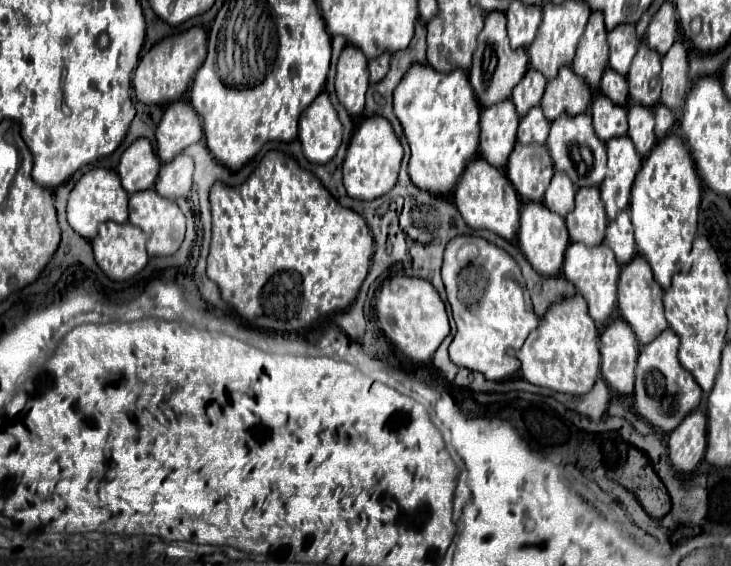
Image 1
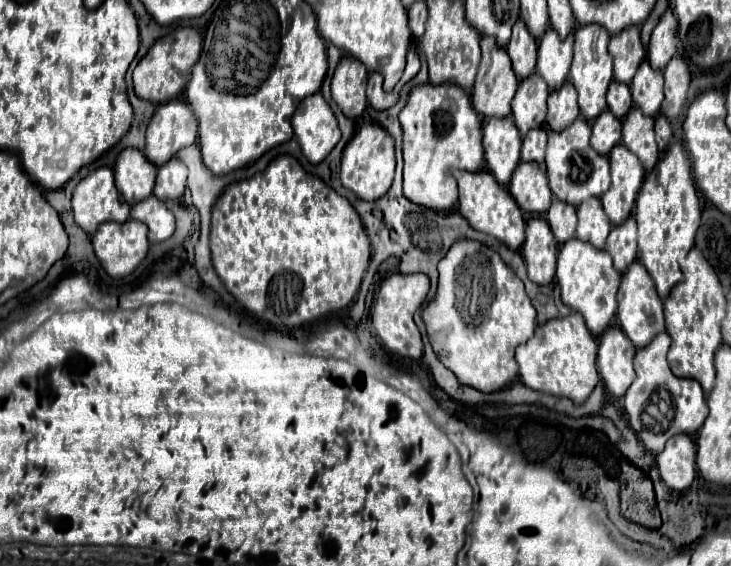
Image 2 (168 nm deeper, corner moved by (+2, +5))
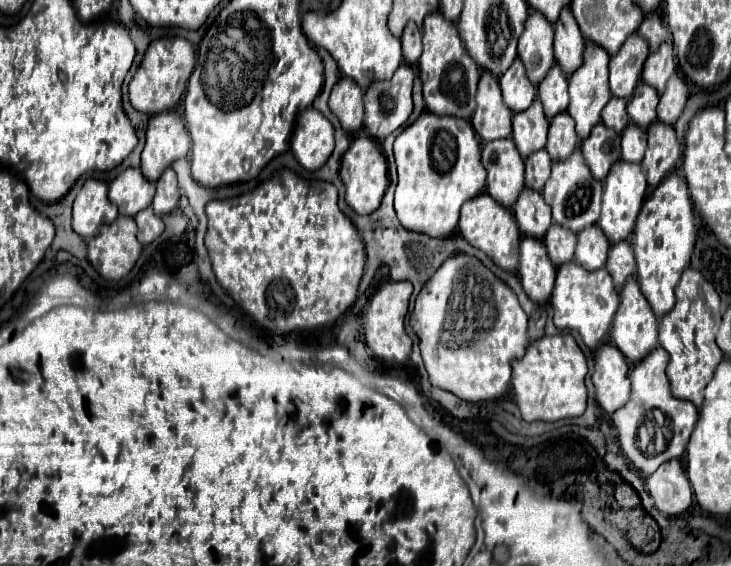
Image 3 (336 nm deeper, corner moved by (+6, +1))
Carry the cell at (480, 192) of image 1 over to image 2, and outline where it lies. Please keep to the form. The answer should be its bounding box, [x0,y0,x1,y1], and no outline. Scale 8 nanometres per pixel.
[456,171,526,251]

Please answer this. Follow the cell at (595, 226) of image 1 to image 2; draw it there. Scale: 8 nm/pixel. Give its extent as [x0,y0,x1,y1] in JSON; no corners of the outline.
[576,197,612,249]

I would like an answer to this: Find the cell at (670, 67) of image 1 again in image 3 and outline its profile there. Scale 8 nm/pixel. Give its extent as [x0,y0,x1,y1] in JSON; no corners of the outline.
[658,75,688,125]

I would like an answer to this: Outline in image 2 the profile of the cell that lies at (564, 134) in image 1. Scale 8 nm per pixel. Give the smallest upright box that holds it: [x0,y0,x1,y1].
[546,117,610,207]

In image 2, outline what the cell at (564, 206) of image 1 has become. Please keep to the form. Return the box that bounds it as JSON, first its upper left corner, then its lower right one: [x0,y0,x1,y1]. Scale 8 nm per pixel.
[546,199,576,245]

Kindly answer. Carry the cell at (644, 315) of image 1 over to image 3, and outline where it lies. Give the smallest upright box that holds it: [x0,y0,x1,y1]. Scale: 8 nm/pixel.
[612,277,658,361]

